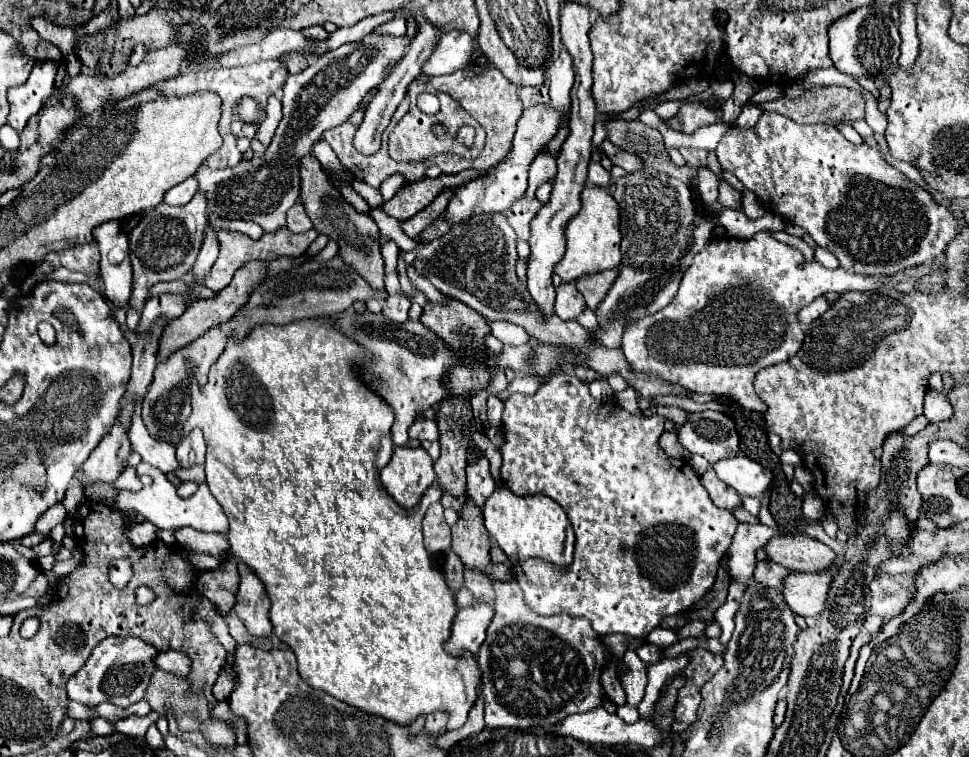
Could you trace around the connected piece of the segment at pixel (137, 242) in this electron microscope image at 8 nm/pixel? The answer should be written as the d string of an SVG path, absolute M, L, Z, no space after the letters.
M196 192L194 198L178 208L168 204L158 204L152 212L148 212L140 224L130 232L130 256L134 268L134 284L130 294L130 306L142 310L144 302L148 300L148 290L156 282L176 280L190 272L194 266L194 258L198 256L202 236L206 228L206 198L202 192Z

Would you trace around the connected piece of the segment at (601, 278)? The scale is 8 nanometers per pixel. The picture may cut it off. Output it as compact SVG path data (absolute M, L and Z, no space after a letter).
M618 268L602 272L602 274L594 274L594 278L582 278L582 282L576 282L576 288L586 298L586 304L590 310L594 310L604 300L616 276L618 276Z

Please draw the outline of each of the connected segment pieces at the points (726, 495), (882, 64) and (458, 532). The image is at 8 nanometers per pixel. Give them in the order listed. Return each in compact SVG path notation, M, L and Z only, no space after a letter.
M708 468L702 474L702 484L706 486L712 502L718 504L720 508L730 510L730 512L734 512L736 508L742 508L742 496L734 488L730 488L728 484L724 484L712 468Z
M868 4L860 6L842 18L834 20L828 26L830 38L830 58L834 66L852 78L866 76L874 82L888 80L894 70L898 70L898 56L900 56L900 34L896 22L886 14L880 6Z
M468 494L458 522L452 524L452 550L462 558L464 566L474 566L494 580L508 582L514 578L510 566L490 562L490 536L484 526L482 510Z

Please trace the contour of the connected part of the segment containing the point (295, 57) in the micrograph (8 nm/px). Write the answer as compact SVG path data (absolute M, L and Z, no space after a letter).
M298 52L298 54L286 54L284 62L286 62L286 68L288 68L290 74L298 74L298 72L302 72L308 66L308 60L306 60L306 56L302 52Z

